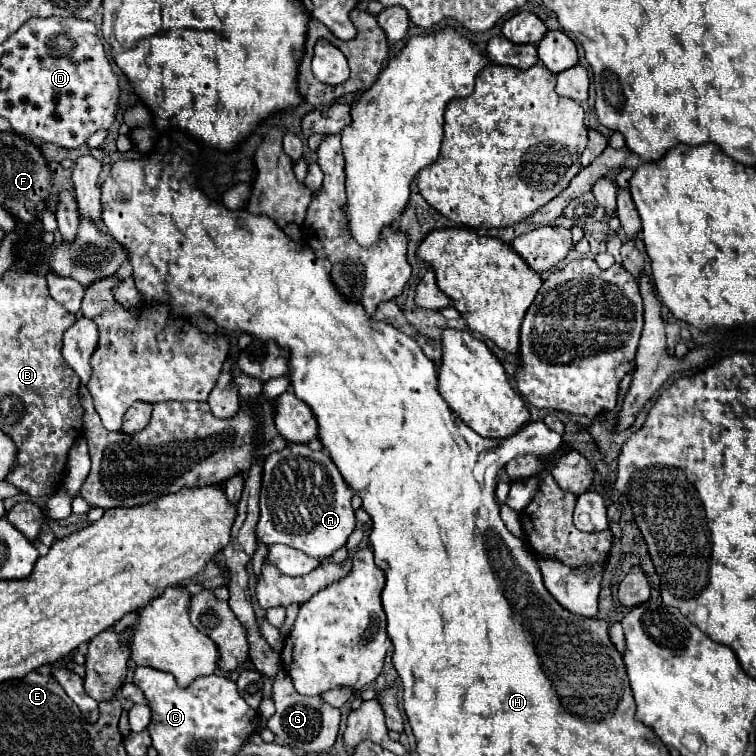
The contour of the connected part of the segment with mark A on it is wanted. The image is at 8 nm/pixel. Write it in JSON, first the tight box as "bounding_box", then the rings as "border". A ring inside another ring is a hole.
{"bounding_box":[258,444,356,558],"border":[[[288,444],[262,462],[258,538],[272,544],[288,544],[312,558],[330,558],[346,544],[356,526],[352,500],[354,492],[340,476],[326,450],[310,450],[306,444]]]}

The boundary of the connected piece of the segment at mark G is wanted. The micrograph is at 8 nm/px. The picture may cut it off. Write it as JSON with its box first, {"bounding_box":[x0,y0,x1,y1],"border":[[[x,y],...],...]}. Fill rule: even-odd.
{"bounding_box":[268,670,340,754],"border":[[[280,670],[276,674],[274,680],[274,688],[272,688],[272,698],[276,704],[276,714],[268,720],[268,730],[274,732],[276,742],[290,746],[292,750],[298,752],[306,752],[306,754],[316,754],[316,752],[326,752],[336,736],[338,736],[338,724],[340,724],[340,710],[326,704],[320,696],[300,696],[294,686],[292,680],[288,678],[286,670]]]}

